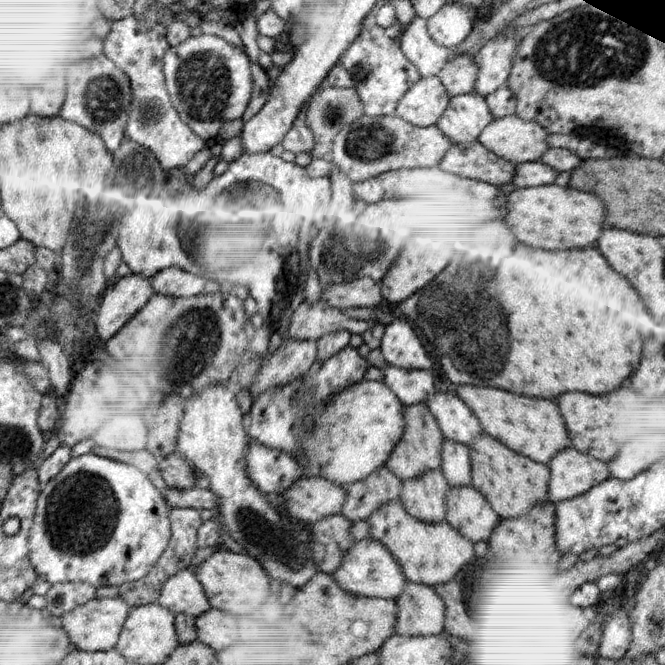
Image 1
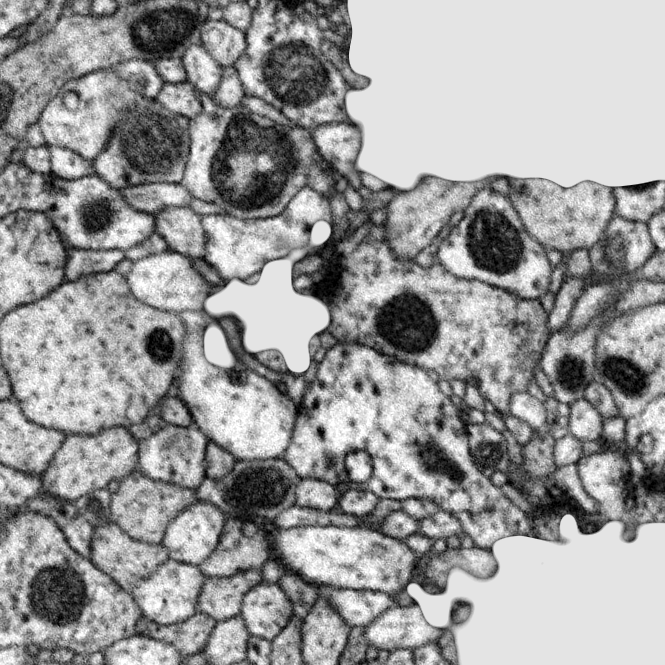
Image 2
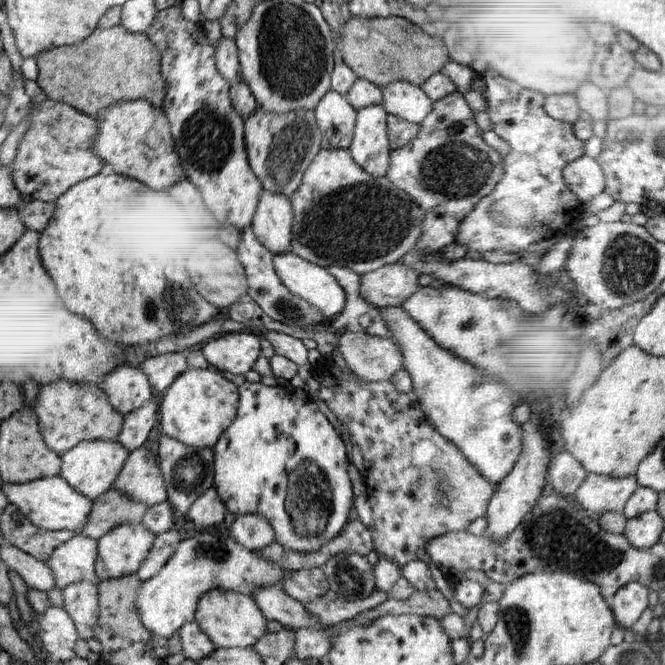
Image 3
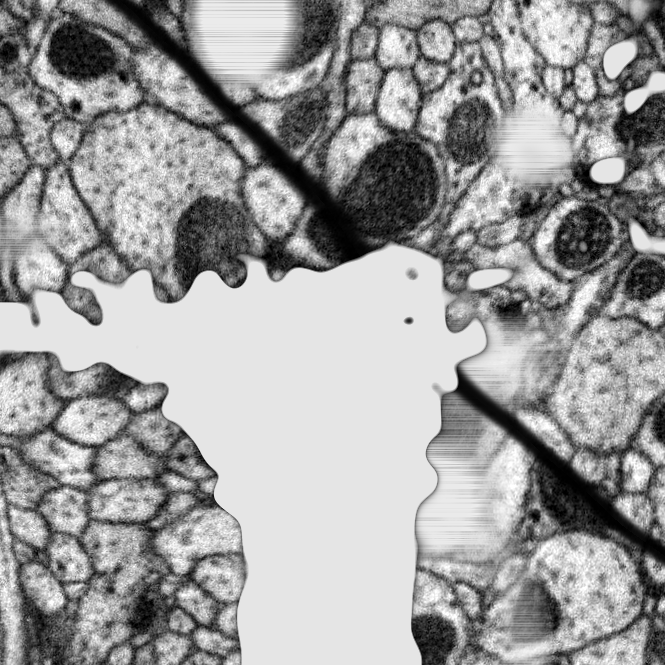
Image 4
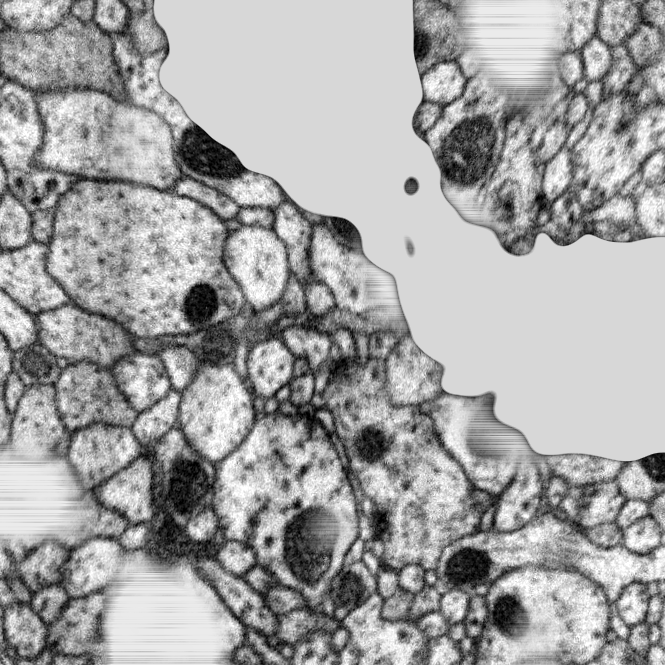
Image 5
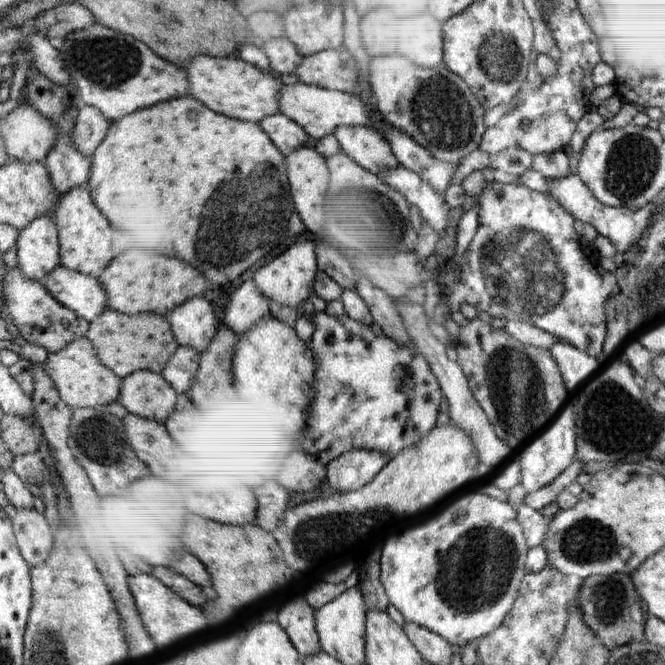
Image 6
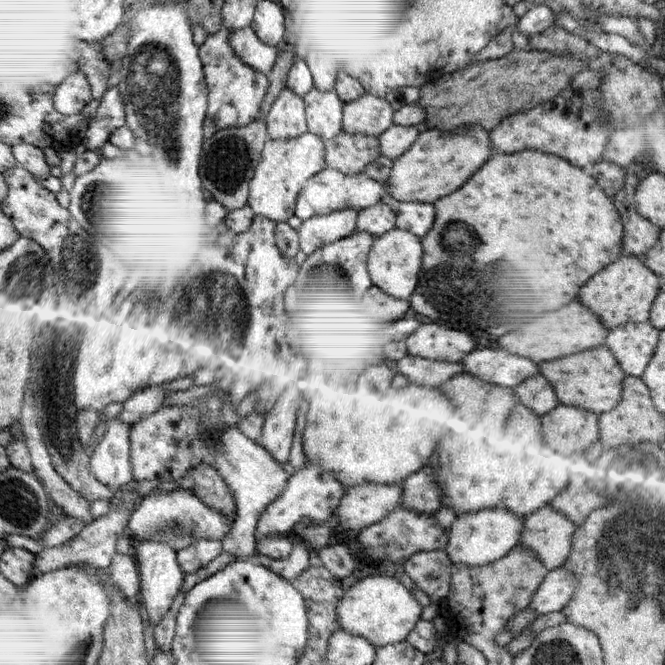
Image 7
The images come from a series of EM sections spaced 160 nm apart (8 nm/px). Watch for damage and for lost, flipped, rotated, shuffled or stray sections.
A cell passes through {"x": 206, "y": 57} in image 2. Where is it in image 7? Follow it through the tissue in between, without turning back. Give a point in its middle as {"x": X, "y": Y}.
{"x": 286, "y": 117}

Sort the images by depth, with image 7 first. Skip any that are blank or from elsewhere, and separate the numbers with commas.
7, 1, 6, 4, 3, 5, 2

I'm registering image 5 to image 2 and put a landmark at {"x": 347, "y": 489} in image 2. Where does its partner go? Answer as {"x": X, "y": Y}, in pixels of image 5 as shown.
{"x": 233, "y": 530}

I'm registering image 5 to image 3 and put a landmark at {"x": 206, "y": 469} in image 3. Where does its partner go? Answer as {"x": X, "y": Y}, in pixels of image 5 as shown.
{"x": 205, "y": 497}

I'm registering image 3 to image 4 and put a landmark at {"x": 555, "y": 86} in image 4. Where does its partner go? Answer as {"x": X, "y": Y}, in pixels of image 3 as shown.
{"x": 566, "y": 117}

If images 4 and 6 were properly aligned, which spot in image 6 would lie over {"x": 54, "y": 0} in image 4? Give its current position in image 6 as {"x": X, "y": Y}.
{"x": 61, "y": 0}

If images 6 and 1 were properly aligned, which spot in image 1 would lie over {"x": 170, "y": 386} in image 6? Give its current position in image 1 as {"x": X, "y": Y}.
{"x": 457, "y": 483}

